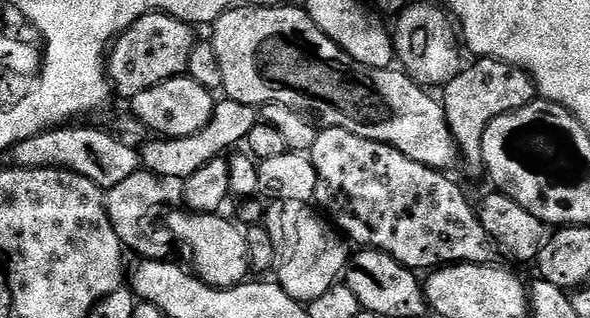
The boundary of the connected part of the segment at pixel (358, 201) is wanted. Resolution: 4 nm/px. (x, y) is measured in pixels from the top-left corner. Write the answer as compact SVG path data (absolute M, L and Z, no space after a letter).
M322 127L315 138L315 146L311 153L311 159L315 166L315 174L317 175L316 207L320 209L320 211L324 213L324 215L328 217L350 241L353 239L354 242L357 243L357 246L360 246L362 249L385 252L388 256L400 262L404 268L412 268L414 270L422 270L421 268L425 268L424 270L436 270L442 266L451 264L494 263L495 258L493 258L493 256L495 257L495 245L493 241L489 239L488 234L483 230L481 223L478 222L474 205L472 203L469 205L469 200L465 197L464 190L461 189L455 181L448 180L448 178L445 177L448 175L446 175L444 171L423 166L419 162L407 158L407 154L399 154L399 150L395 150L383 142L359 138L359 134L351 134L351 130L343 130L342 128Z

